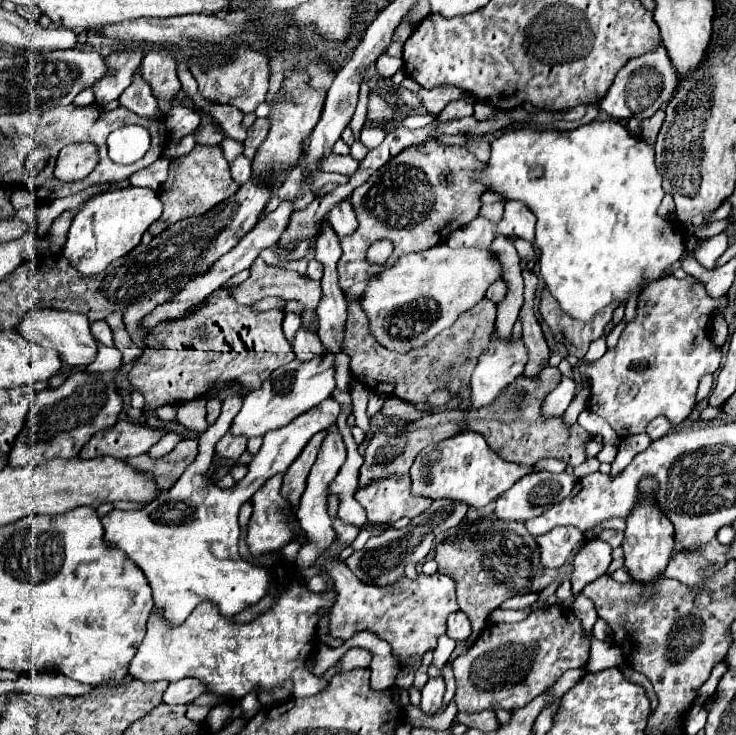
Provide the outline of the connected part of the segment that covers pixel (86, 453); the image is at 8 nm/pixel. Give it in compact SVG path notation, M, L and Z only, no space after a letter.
M118 421L114 427L106 431L98 431L90 437L90 443L82 447L82 459L110 455L116 459L126 459L132 455L148 453L152 445L156 445L166 435L164 429L152 429L134 421Z

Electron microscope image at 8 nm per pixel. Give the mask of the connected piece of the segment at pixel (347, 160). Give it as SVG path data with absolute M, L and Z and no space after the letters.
M328 155L322 161L322 171L332 171L332 173L342 173L342 175L354 175L358 171L360 161L352 159L350 155Z

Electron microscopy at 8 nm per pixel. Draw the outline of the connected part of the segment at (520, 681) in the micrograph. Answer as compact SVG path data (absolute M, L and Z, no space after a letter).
M544 607L532 611L520 623L488 625L468 653L456 657L456 707L458 713L478 713L484 709L518 709L550 689L568 669L588 661L588 639L576 615L564 607Z

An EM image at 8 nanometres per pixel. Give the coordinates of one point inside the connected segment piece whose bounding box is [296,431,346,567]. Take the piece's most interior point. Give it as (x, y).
(314, 521)

